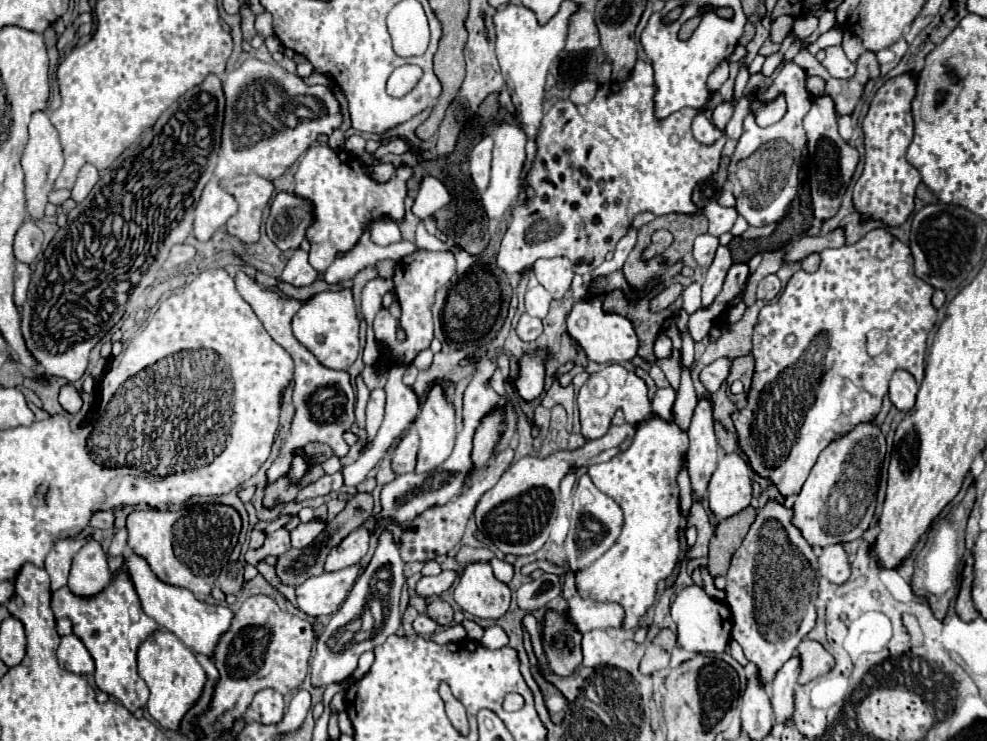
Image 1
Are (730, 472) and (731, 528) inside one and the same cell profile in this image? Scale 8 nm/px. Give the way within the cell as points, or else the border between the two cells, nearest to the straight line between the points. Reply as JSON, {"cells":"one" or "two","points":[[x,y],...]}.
{"cells":"two","points":[[720,520],[733,517],[735,514],[741,513],[741,510],[744,510],[747,506],[754,504]]}

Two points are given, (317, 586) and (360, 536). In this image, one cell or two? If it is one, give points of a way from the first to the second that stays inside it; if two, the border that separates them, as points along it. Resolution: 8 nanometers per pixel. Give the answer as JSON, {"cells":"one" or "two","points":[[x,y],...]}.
{"cells":"two","points":[[324,571],[336,572],[337,570],[342,570],[343,568],[348,568],[349,566],[353,566],[353,564],[359,563]]}

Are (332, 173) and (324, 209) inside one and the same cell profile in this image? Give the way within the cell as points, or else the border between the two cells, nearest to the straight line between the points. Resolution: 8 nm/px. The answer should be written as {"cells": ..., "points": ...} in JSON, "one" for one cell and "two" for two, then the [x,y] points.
{"cells":"one","points":[[321,189]]}

